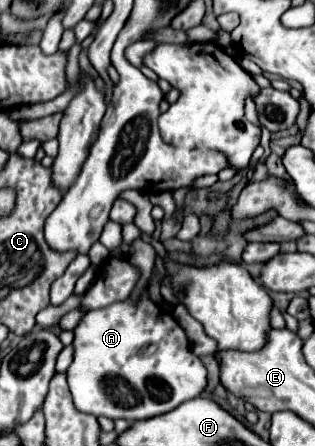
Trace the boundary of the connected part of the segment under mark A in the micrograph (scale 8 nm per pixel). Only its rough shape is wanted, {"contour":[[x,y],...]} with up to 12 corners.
{"contour":[[150,298],[74,328],[80,412],[130,422],[196,398],[206,368]]}

